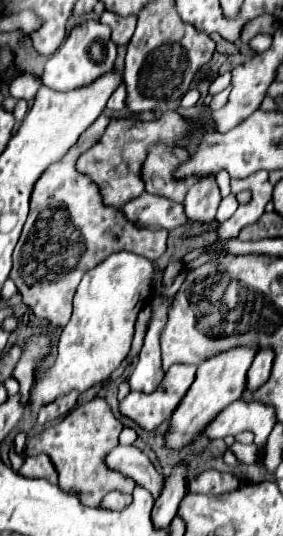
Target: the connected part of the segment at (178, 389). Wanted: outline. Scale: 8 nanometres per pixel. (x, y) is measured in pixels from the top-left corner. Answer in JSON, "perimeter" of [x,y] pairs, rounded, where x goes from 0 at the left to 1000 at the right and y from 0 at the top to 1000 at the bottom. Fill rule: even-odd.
{"perimeter":[[[615,679],[580,698],[580,709],[537,735],[459,731],[424,750],[424,769],[495,791],[516,802],[544,802],[558,791],[601,780],[671,716],[686,713],[693,687],[657,679]]]}

